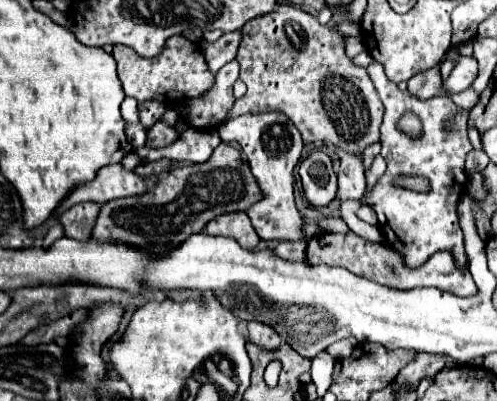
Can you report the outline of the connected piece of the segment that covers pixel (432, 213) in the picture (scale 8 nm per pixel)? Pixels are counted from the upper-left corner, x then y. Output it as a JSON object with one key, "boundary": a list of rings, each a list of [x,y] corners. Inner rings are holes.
{"boundary":[[[378,61],[368,65],[368,75],[384,103],[384,121],[382,121],[382,157],[388,163],[386,173],[378,179],[376,187],[362,197],[362,203],[368,203],[378,213],[378,227],[384,233],[386,241],[402,255],[408,269],[416,269],[426,263],[426,259],[438,251],[452,253],[460,271],[468,271],[468,255],[464,249],[462,229],[458,229],[456,201],[458,193],[466,189],[464,179],[464,157],[472,149],[466,137],[466,117],[468,111],[456,107],[448,97],[432,97],[426,101],[416,99],[408,91],[400,91],[388,77]],[[412,111],[422,123],[422,135],[410,137],[400,129],[400,119],[404,113]],[[452,119],[452,131],[444,131],[444,121]],[[400,175],[420,175],[430,181],[430,189],[419,193],[396,185]]]}

